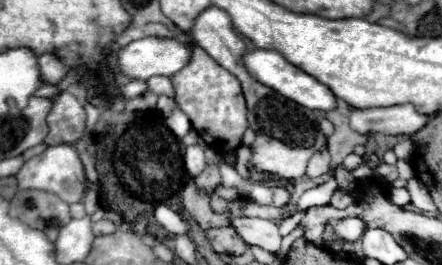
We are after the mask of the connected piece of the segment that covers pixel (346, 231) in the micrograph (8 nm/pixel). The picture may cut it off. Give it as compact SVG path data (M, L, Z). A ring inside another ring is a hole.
M344 218L344 220L338 220L334 224L334 232L336 232L336 238L338 240L344 240L344 242L354 242L362 236L364 232L364 222L360 218Z

